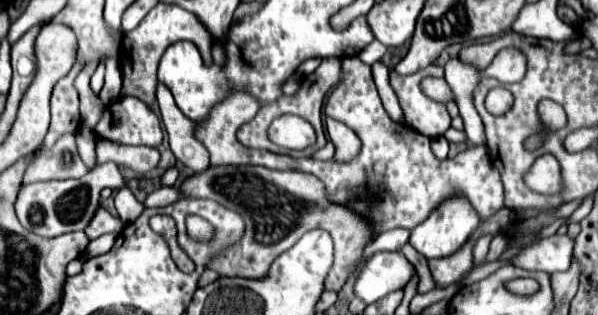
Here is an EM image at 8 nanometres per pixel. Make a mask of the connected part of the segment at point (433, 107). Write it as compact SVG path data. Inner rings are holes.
M433 63L433 65L427 65L425 69L419 69L417 73L411 73L411 75L397 75L391 69L389 81L391 81L391 87L393 87L393 91L401 103L401 109L405 113L405 123L411 129L415 129L427 137L439 137L449 129L451 117L447 113L445 105L423 95L419 83L427 75L443 77L443 67Z

